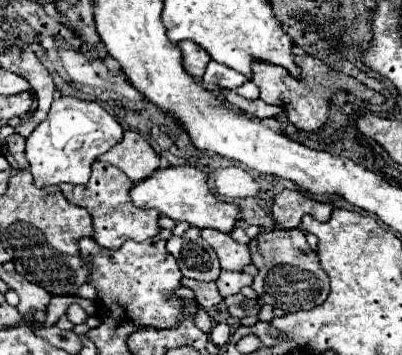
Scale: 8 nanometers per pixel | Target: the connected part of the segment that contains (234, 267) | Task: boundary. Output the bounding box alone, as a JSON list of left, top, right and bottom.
[201,229,251,271]

